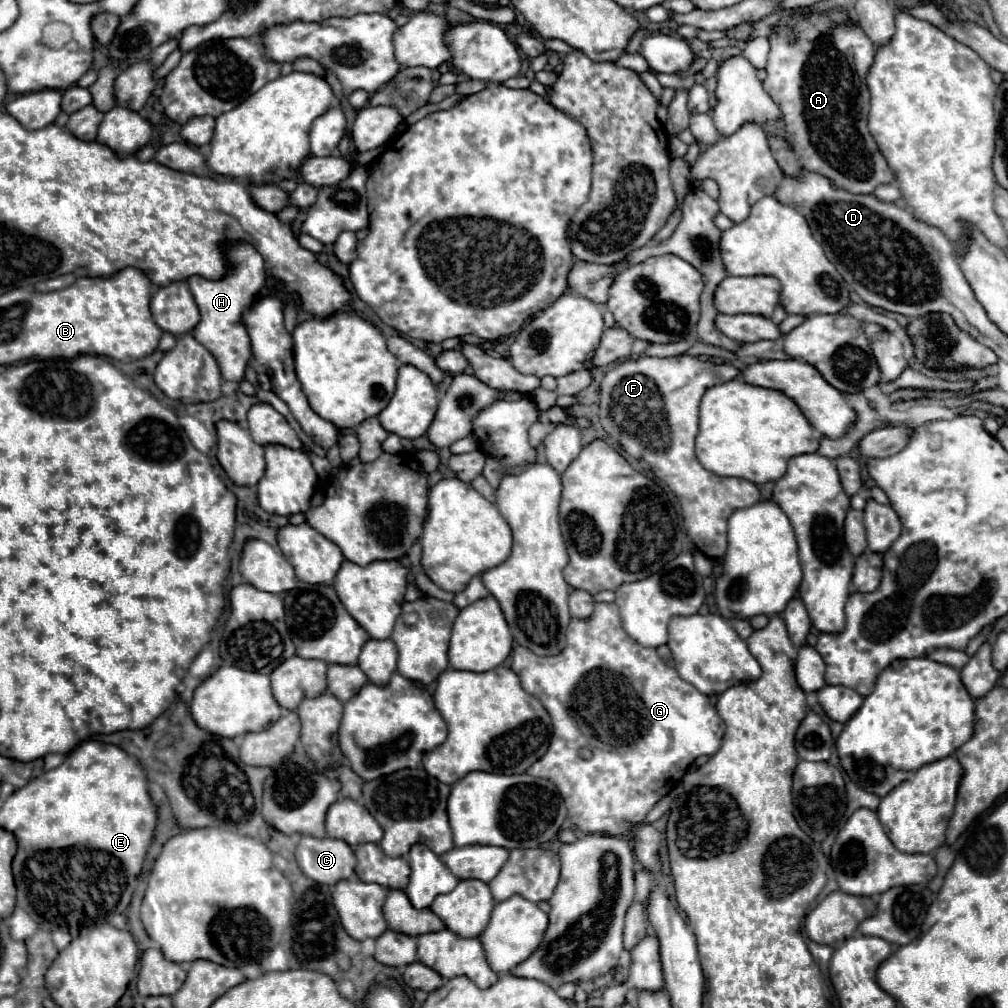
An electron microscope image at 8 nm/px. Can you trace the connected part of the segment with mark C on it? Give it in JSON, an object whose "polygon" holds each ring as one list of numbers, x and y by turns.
{"polygon":[[301,835,295,849,295,861,299,869,313,881,333,885,341,879,351,879,355,875,355,853,345,841,331,837,317,839]]}

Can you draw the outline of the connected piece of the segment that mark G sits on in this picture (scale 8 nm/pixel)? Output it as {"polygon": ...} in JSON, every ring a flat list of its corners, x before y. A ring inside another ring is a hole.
{"polygon":[[595,603,595,611,593,615,583,621,583,619,571,619,569,623,569,629,567,629,567,645,561,653,553,655,553,657,537,657,535,653,529,653,529,649,525,647,515,647,511,655,511,669,519,675,521,679,521,687,537,697,545,709,549,711,549,717,553,721,553,727,555,727,555,733,553,733,553,739,551,739,551,745,547,749,547,753,527,769,529,775,533,777,541,777,541,779,547,779,547,781,553,781,565,801,565,807,567,807,567,801,569,801,569,821,581,831,581,833,607,833,607,835,627,835,631,833,631,827,645,821,645,815,653,809,653,805,665,797,681,779,683,775,687,773,689,765,701,757,701,755,713,755,717,753,717,749,721,747,721,739,723,739,723,733,725,733,725,725,721,721,721,717,717,715,715,707,709,703,709,697,699,693,693,685,689,685,687,681,683,681,679,677,679,673,665,665,657,651,655,649,649,649,649,647,643,647,639,645,635,639,631,639,623,627,621,627,621,619,619,619,619,609,615,603]]}

